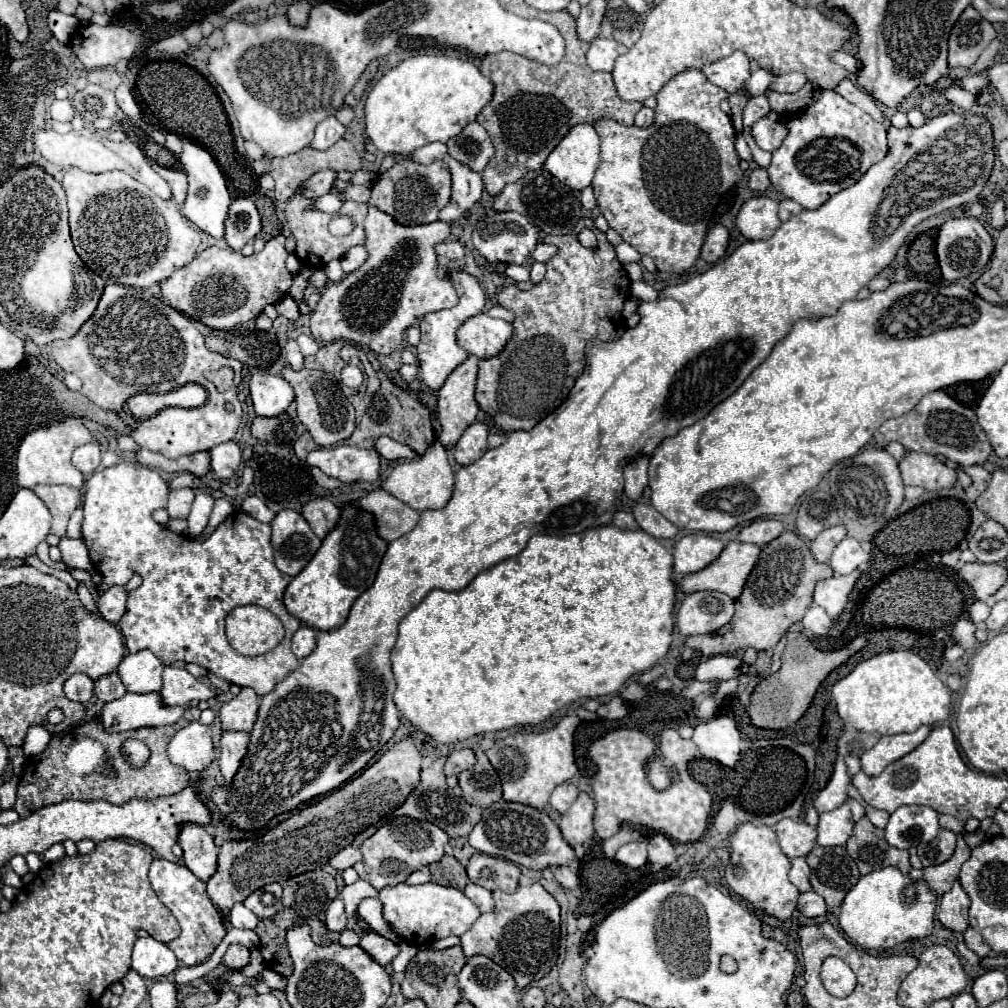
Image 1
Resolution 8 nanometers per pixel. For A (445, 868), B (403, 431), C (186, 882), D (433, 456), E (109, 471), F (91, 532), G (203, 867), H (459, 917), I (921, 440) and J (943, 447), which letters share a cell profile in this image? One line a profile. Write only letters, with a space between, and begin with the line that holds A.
A
B
C
D
E F
G
H
I J

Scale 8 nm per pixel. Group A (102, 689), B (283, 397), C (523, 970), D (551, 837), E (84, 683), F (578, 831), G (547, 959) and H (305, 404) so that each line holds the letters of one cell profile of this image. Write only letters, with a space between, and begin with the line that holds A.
A
B
C G
D
E
F
H

